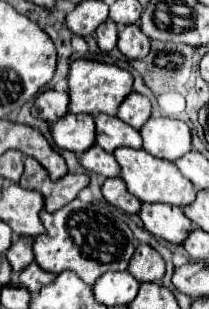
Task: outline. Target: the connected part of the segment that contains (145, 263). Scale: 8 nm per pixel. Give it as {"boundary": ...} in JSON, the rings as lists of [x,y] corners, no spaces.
{"boundary":[[[139,244],[129,262],[129,272],[139,282],[159,282],[165,274],[165,262],[149,244]]]}

